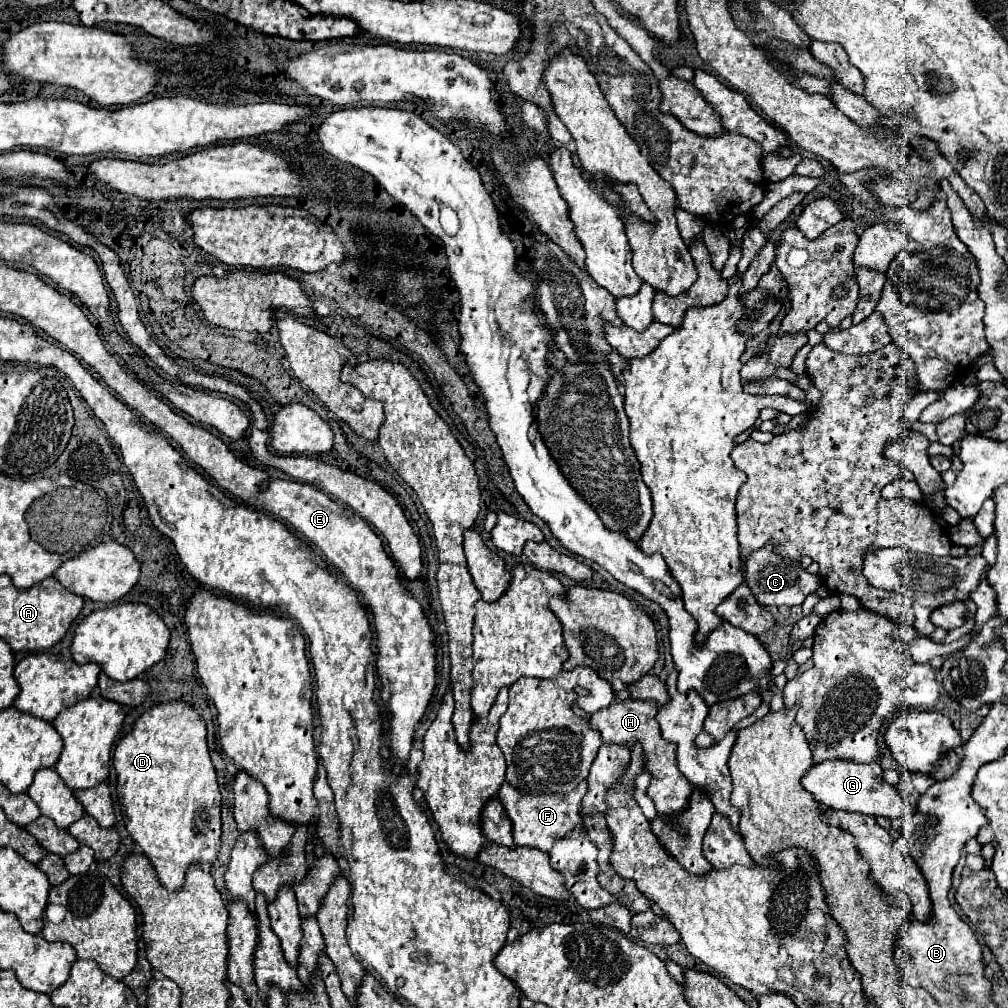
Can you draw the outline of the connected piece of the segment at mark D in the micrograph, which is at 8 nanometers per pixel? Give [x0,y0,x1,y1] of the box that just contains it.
[114,701,220,891]

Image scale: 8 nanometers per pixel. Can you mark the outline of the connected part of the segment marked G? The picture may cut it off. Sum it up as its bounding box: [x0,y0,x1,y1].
[802,759,908,819]

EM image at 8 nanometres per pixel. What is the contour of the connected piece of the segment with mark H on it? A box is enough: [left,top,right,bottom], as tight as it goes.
[576,699,694,821]

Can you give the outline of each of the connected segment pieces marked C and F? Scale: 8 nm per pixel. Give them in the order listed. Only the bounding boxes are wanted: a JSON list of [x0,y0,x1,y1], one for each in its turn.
[[746,545,820,607],[498,781,588,851]]

